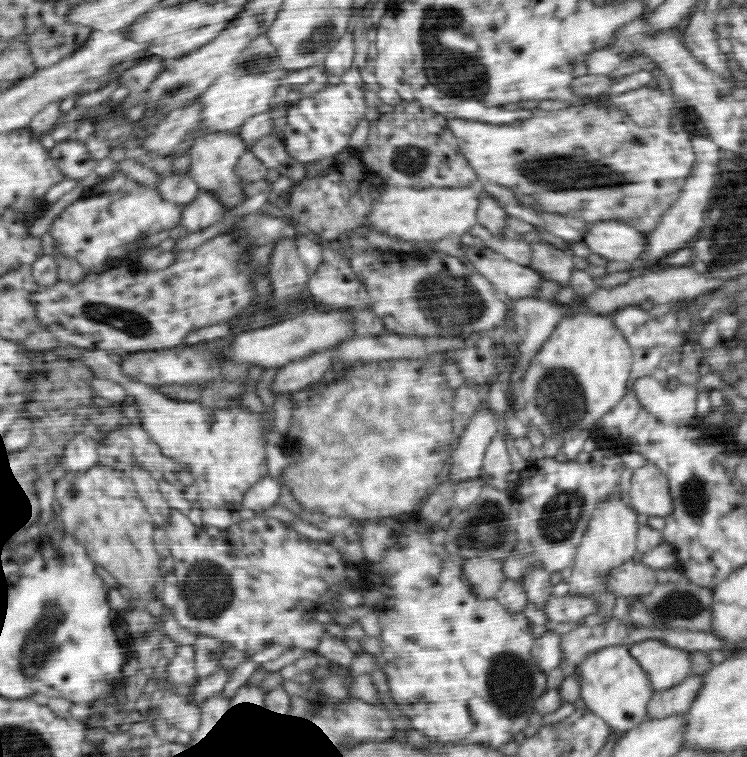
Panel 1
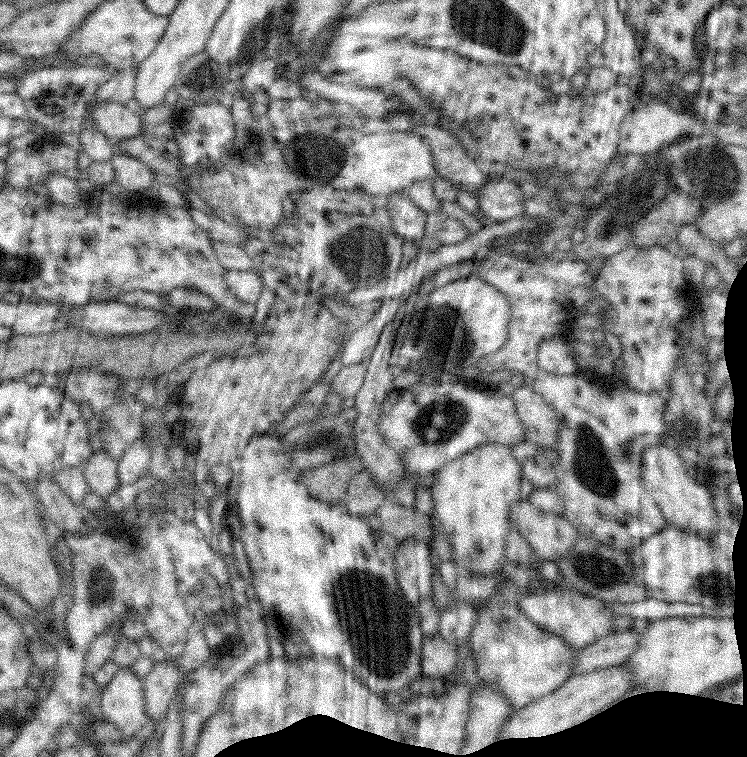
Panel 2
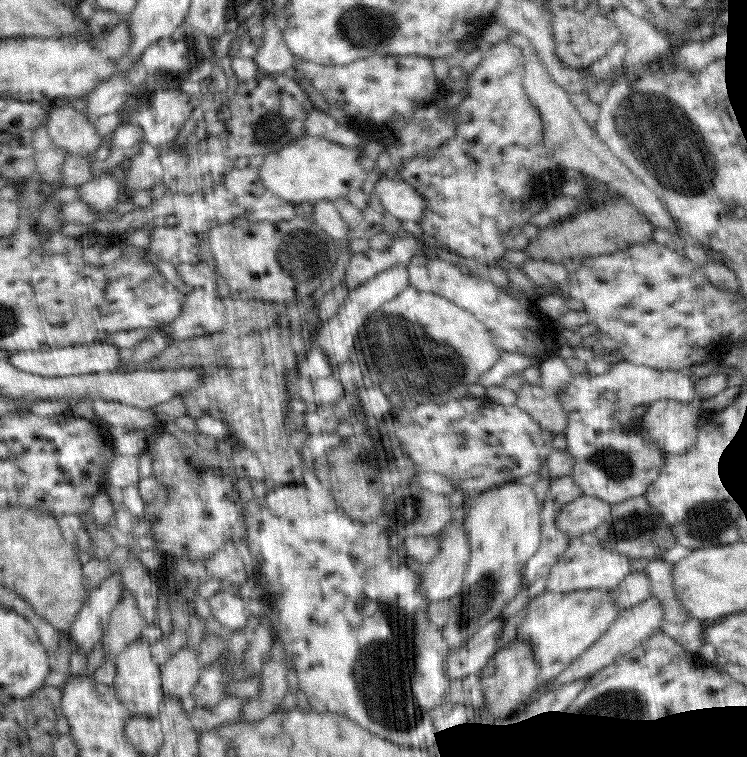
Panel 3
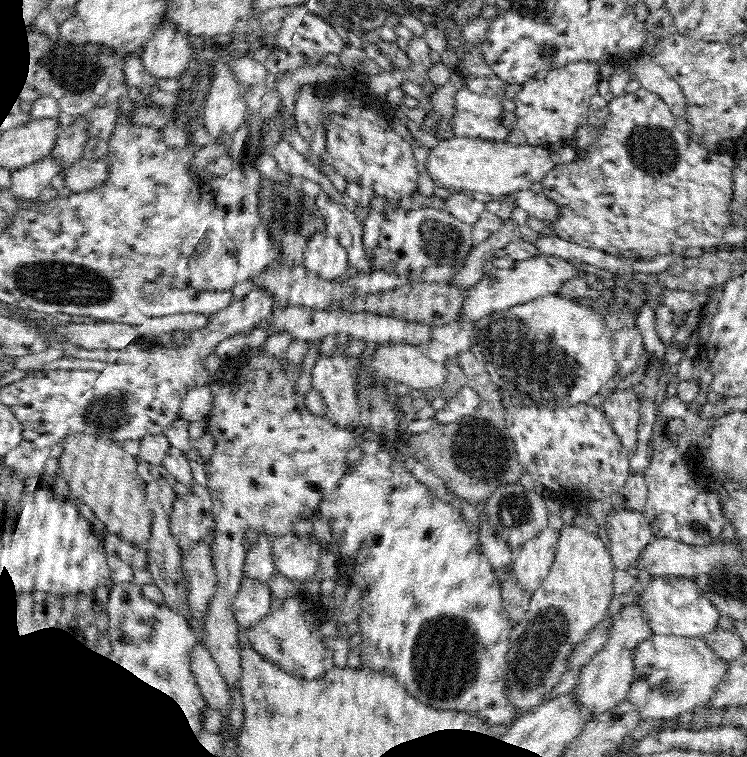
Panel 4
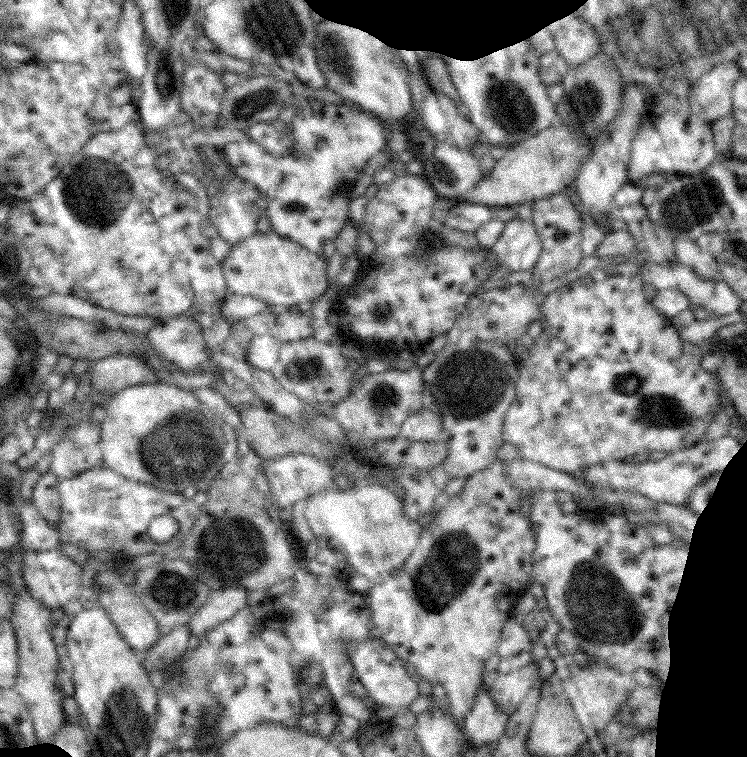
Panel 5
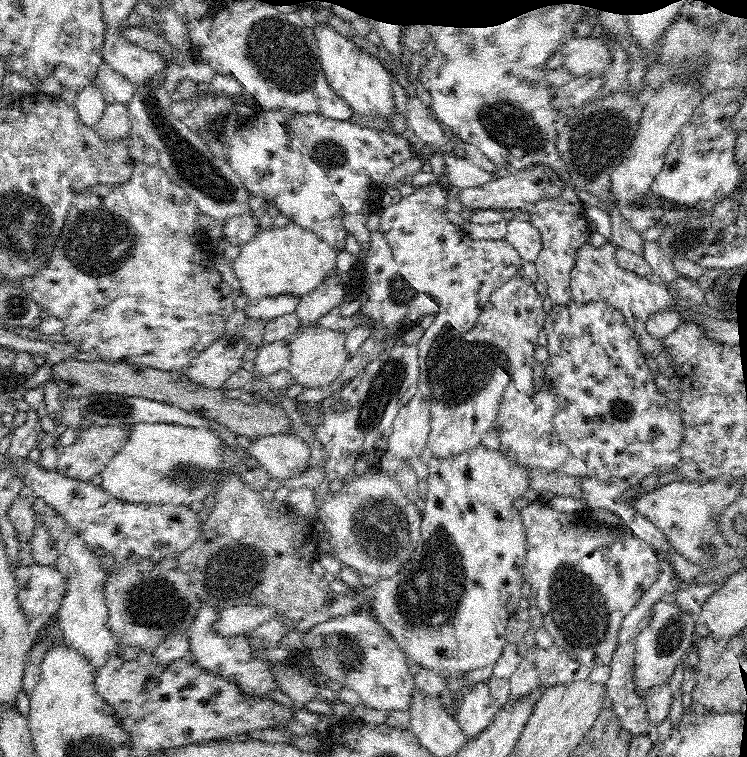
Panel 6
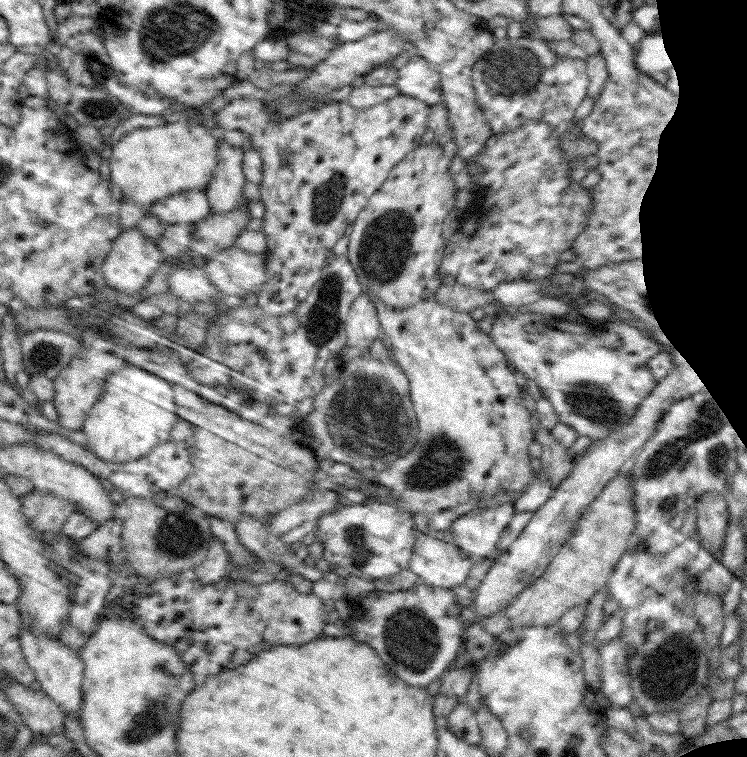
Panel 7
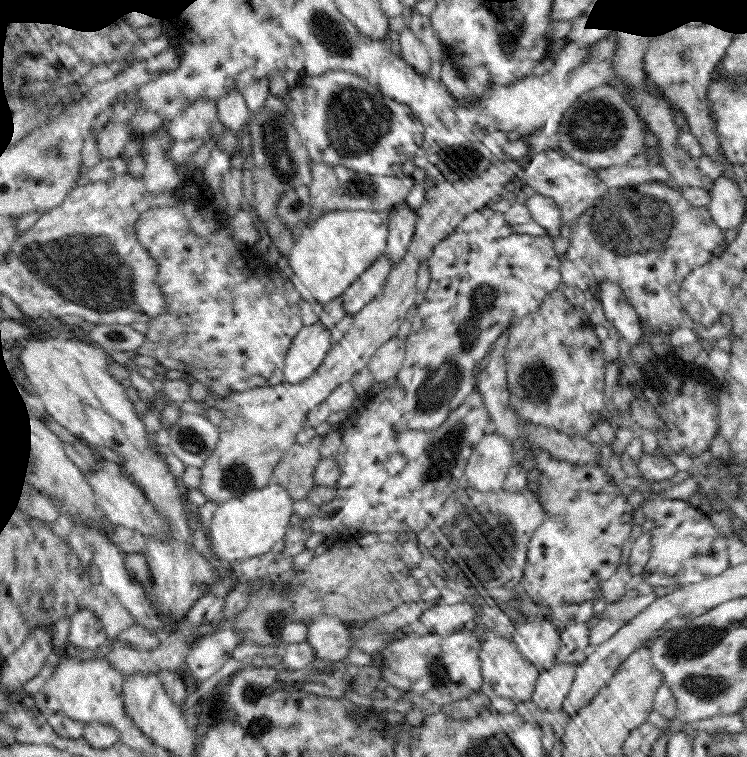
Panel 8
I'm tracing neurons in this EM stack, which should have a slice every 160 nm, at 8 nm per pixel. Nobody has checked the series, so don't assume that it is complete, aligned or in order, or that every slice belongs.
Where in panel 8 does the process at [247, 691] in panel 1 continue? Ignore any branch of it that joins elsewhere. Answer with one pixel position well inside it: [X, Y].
[503, 673]

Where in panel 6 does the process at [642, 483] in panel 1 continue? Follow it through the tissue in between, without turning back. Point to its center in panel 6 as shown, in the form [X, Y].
[80, 461]

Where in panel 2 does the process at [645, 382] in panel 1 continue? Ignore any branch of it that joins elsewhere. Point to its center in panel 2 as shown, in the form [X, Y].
[555, 358]

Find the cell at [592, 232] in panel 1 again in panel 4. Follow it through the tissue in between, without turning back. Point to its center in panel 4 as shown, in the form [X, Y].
[538, 204]

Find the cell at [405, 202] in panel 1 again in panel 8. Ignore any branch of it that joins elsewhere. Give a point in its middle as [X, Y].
[328, 256]

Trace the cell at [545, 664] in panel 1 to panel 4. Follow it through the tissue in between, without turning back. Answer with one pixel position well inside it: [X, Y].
[533, 564]

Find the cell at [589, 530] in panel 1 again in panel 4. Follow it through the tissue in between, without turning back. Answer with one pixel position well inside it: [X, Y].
[576, 595]

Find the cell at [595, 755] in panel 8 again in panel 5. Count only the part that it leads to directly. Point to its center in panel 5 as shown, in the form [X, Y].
[575, 703]

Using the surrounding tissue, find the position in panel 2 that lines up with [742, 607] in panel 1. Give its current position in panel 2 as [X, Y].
[651, 582]

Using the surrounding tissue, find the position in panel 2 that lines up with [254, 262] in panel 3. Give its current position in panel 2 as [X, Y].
[318, 251]

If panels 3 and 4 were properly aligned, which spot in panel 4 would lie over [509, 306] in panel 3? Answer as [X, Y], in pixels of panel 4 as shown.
[645, 320]

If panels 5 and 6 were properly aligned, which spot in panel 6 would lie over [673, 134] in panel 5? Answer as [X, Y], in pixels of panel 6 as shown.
[688, 163]

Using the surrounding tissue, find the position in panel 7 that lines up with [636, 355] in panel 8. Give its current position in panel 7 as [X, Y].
[487, 193]

